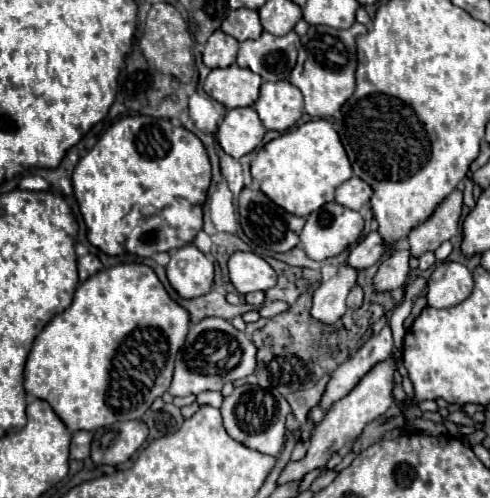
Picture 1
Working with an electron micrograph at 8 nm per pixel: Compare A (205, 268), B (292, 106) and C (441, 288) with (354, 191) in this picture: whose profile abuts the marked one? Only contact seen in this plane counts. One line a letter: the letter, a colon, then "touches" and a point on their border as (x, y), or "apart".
A: apart
B: apart
C: apart

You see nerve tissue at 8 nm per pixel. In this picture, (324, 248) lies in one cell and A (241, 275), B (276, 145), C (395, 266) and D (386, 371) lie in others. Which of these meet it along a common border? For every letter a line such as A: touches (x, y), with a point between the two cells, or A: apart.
A: apart
B: touches (320, 207)
C: apart
D: apart

